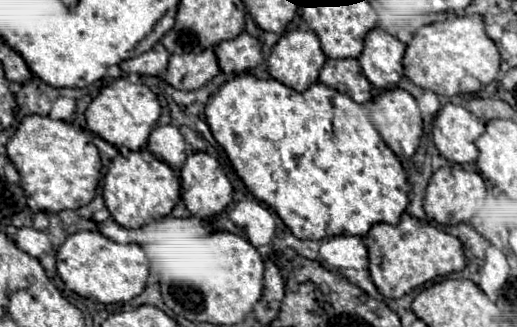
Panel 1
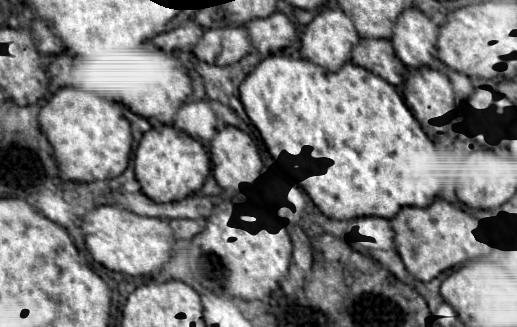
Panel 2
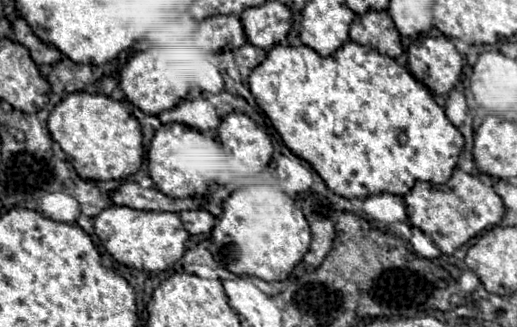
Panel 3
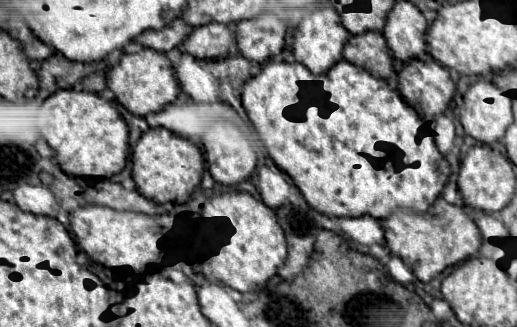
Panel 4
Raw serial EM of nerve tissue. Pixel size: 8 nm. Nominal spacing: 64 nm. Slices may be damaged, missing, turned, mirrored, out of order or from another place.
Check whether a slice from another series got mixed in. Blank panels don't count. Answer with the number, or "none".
none

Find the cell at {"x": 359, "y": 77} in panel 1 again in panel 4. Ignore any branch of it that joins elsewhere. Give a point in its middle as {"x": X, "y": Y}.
{"x": 368, "y": 51}

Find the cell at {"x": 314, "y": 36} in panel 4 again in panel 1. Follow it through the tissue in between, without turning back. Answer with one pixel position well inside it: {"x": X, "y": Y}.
{"x": 296, "y": 60}

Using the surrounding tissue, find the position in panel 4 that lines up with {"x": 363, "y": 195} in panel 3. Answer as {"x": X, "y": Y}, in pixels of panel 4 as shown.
{"x": 344, "y": 215}

